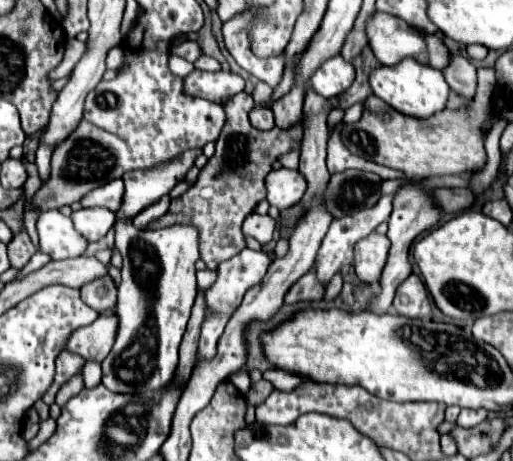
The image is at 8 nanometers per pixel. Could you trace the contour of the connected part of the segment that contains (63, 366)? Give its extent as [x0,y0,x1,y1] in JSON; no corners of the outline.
[43,349,85,405]

